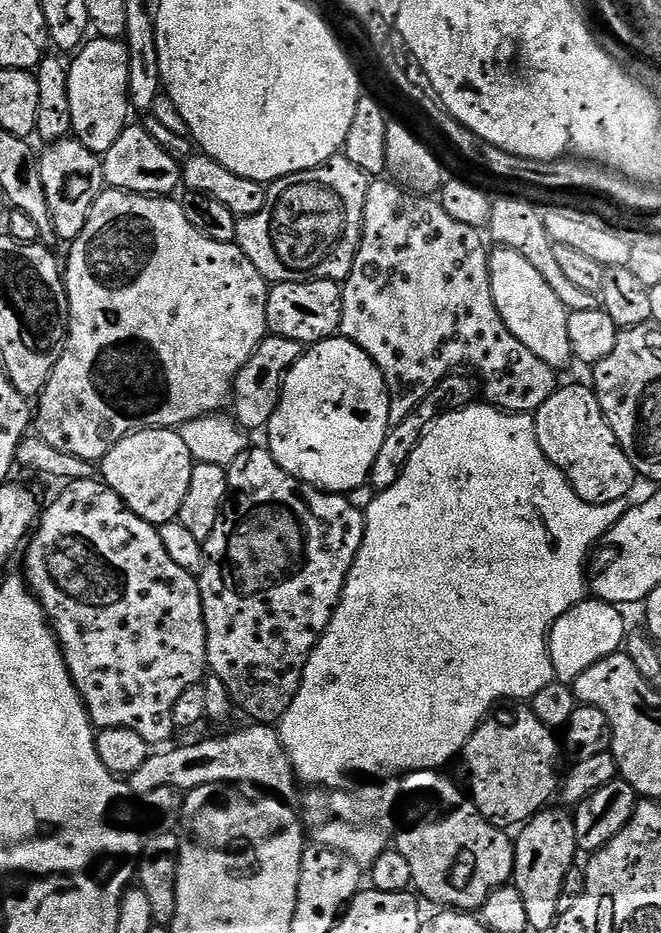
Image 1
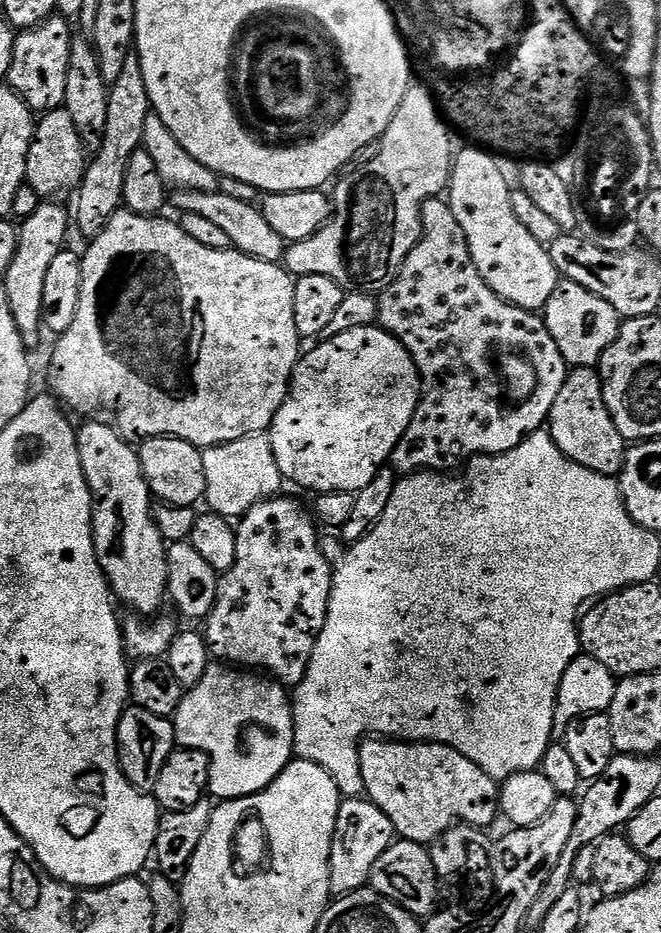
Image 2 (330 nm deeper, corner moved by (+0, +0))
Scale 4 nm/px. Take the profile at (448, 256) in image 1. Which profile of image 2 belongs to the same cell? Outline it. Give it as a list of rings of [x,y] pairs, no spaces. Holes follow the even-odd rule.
[[[437,198],[435,200],[427,200],[424,203],[420,211],[420,231],[422,233],[420,241],[414,246],[414,250],[410,250],[410,254],[404,259],[400,269],[397,270],[396,277],[384,287],[384,291],[379,293],[376,301],[378,306],[376,318],[379,327],[385,328],[389,334],[398,338],[398,342],[402,342],[402,346],[410,354],[414,366],[420,372],[420,383],[422,385],[420,405],[416,407],[414,418],[410,418],[410,426],[406,426],[406,434],[402,434],[398,446],[394,446],[390,464],[400,474],[411,474],[425,470],[448,474],[461,467],[460,456],[464,456],[463,458],[501,456],[504,452],[514,450],[514,446],[518,446],[523,440],[533,436],[535,432],[541,431],[547,425],[548,415],[550,410],[554,410],[554,402],[557,400],[559,392],[562,391],[562,386],[566,386],[570,365],[566,362],[566,358],[562,358],[562,350],[558,350],[558,342],[554,342],[550,330],[544,325],[543,315],[528,312],[524,308],[519,308],[510,302],[506,302],[501,296],[494,294],[494,290],[490,290],[490,286],[486,286],[482,274],[478,274],[478,266],[474,266],[474,258],[470,254],[470,246],[466,242],[466,234],[462,234],[462,226],[458,226],[458,218],[454,218],[454,210],[448,204],[447,199]],[[495,348],[504,348],[500,350],[511,350],[513,353],[523,354],[534,366],[536,371],[536,388],[528,395],[526,400],[504,404],[506,396],[502,391],[502,380],[498,375],[494,356],[492,360],[492,351]]]

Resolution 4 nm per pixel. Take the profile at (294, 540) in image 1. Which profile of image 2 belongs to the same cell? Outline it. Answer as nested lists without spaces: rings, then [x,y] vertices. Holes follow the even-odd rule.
[[[284,494],[260,500],[239,518],[235,525],[238,555],[234,558],[234,566],[220,576],[218,598],[206,621],[208,650],[217,661],[259,670],[285,686],[302,682],[314,646],[322,634],[322,626],[326,626],[328,603],[334,589],[332,568],[319,549],[321,533],[316,532],[315,527],[309,509],[307,512],[298,501],[287,500]]]

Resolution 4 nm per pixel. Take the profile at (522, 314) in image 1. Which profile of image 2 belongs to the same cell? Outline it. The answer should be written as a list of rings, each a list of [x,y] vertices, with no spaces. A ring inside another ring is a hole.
[[[479,146],[467,147],[455,153],[446,199],[454,210],[454,218],[458,218],[458,226],[462,226],[462,234],[466,234],[474,266],[478,266],[478,274],[482,274],[486,286],[490,286],[494,294],[528,312],[539,313],[562,279],[552,261],[552,253],[538,242],[538,238],[534,238],[534,234],[530,234],[530,230],[526,230],[526,226],[522,226],[522,222],[518,222],[512,209],[513,189],[508,188],[508,180],[500,169],[501,161],[491,151]]]

